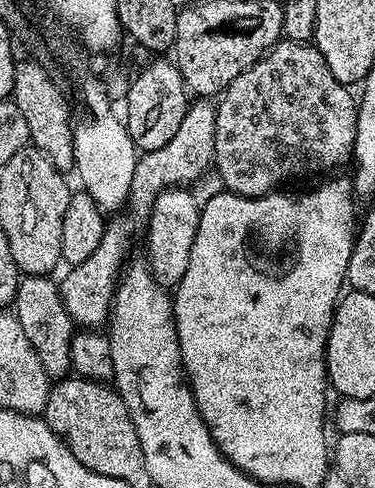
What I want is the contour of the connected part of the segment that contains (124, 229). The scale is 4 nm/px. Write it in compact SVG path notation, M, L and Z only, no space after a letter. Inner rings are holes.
M197 97L192 100L175 132L175 137L163 145L163 149L144 152L135 165L135 177L131 177L131 189L126 219L117 219L105 228L103 241L99 249L87 257L87 261L74 263L68 268L65 280L60 280L61 299L65 302L67 313L74 324L85 329L97 329L108 320L113 309L113 295L117 291L119 272L130 258L129 246L132 245L133 230L146 226L149 214L153 212L153 203L166 187L188 188L201 174L210 170L215 149L215 113L216 106L208 98ZM118 270L118 271L117 271ZM101 323L101 324L100 324Z

